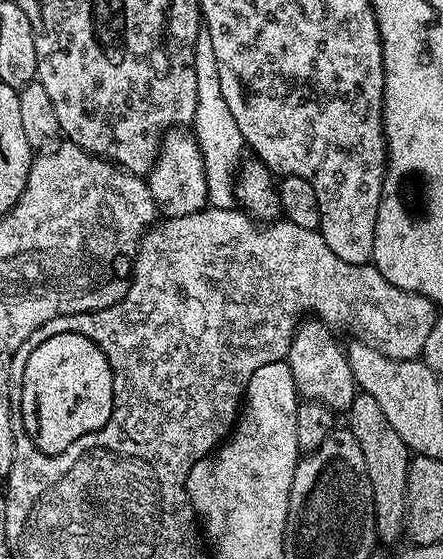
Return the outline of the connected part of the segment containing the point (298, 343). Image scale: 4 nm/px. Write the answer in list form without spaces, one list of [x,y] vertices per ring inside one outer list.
[[[307,316],[298,322],[290,351],[286,355],[286,364],[292,371],[298,396],[309,401],[318,401],[321,405],[335,411],[348,411],[354,402],[354,396],[360,391],[352,375],[352,367],[346,358],[346,349],[338,346],[335,330],[320,317]]]

